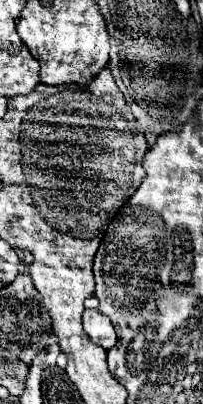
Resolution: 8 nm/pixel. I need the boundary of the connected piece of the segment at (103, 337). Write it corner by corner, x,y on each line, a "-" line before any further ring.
97,310
83,312
83,328
85,328
87,336
91,338
91,342
101,346
103,350
113,348
117,342
111,322
107,322
107,318
103,318
103,314
99,314

